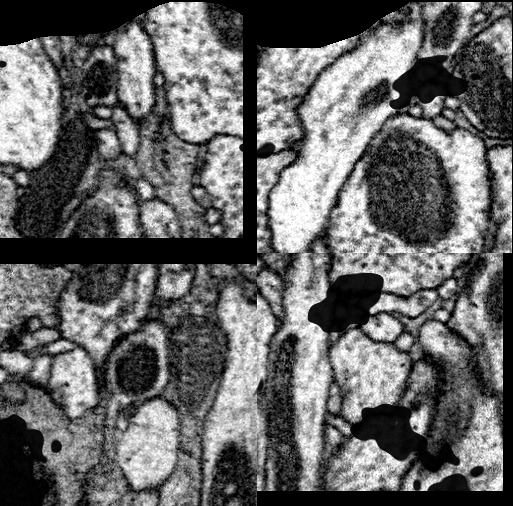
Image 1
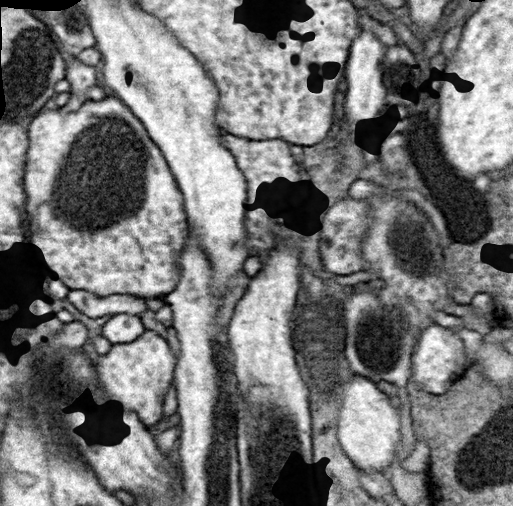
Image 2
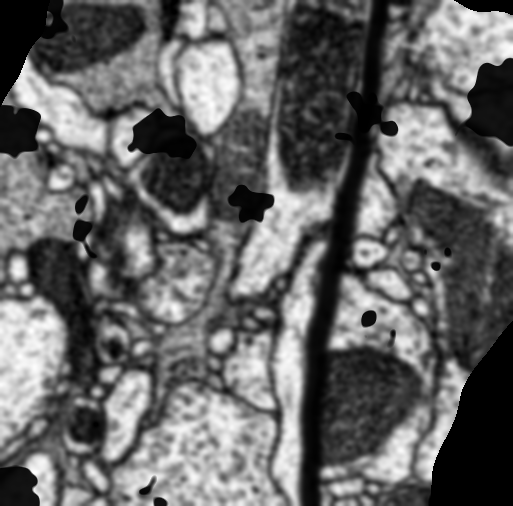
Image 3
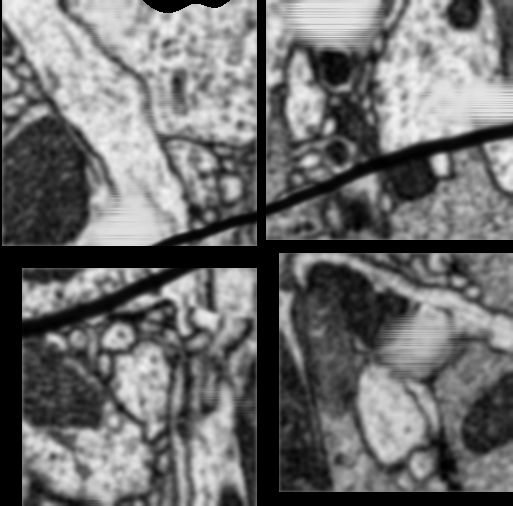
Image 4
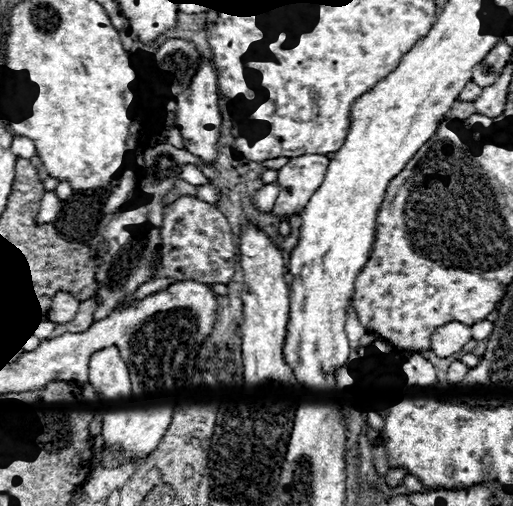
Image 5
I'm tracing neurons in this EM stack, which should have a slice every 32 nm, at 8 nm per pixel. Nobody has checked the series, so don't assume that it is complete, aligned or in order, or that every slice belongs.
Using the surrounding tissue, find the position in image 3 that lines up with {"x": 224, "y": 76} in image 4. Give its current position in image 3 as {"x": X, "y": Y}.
{"x": 190, "y": 455}

